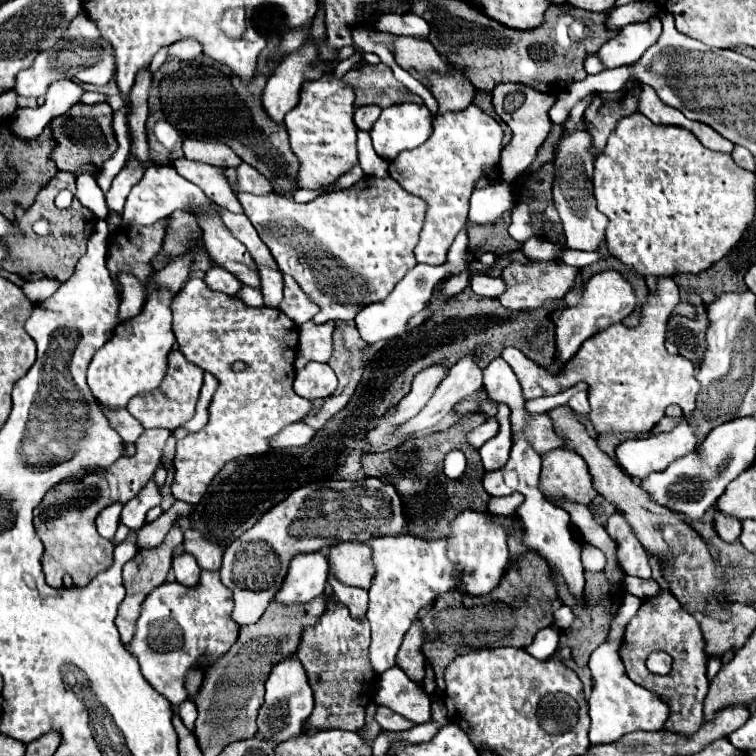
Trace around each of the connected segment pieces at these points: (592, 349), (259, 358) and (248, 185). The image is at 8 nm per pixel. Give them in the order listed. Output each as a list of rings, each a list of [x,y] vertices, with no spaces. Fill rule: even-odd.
[[[658,278],[658,292],[648,296],[648,302],[642,308],[640,326],[626,328],[624,324],[612,324],[608,330],[594,334],[566,362],[560,374],[548,374],[516,348],[506,348],[502,358],[518,376],[525,400],[553,396],[578,382],[586,382],[592,406],[590,422],[596,432],[648,432],[664,416],[664,410],[670,404],[678,404],[684,418],[690,420],[696,408],[696,394],[700,390],[696,370],[692,362],[682,356],[668,354],[664,348],[666,322],[678,302],[680,296],[674,280]],[[528,388],[532,388],[532,394]]]
[[[190,278],[176,294],[172,302],[172,314],[174,314],[174,336],[182,354],[202,370],[214,374],[218,380],[218,390],[214,392],[214,398],[208,408],[210,412],[208,424],[202,430],[178,440],[176,454],[172,460],[174,464],[172,496],[188,504],[198,504],[200,498],[204,496],[204,490],[208,488],[208,482],[218,474],[220,466],[224,466],[226,462],[238,456],[264,454],[264,450],[270,450],[268,438],[278,434],[284,426],[302,420],[312,410],[312,402],[298,396],[292,388],[298,328],[284,312],[266,306],[250,308],[226,294],[212,294],[212,290],[204,286],[204,280]],[[238,360],[242,360],[246,368],[242,372],[232,372],[232,364]]]
[[[240,164],[238,166],[238,190],[246,190],[250,194],[272,194],[272,184],[252,166]]]

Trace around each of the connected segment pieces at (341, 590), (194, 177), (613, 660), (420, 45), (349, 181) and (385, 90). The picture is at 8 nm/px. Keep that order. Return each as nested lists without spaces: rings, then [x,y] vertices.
[[[328,574],[328,582],[336,598],[350,610],[350,614],[354,618],[364,618],[366,616],[366,610],[368,610],[368,591],[351,587],[344,586],[333,574]]]
[[[178,158],[174,160],[174,168],[180,176],[184,176],[186,180],[194,182],[196,186],[202,188],[202,192],[212,198],[212,202],[216,202],[218,206],[230,210],[230,212],[242,212],[240,210],[240,202],[238,198],[232,194],[230,186],[224,182],[220,170],[216,166],[208,166],[208,164],[196,164],[188,158]]]
[[[618,642],[600,644],[588,660],[588,668],[596,682],[596,686],[592,688],[592,694],[588,698],[590,720],[592,720],[592,724],[590,724],[590,742],[592,744],[610,744],[610,742],[616,742],[618,738],[622,738],[624,734],[636,732],[636,730],[660,730],[664,726],[664,722],[668,720],[668,706],[660,698],[654,698],[652,692],[644,690],[642,686],[636,686],[624,674],[618,648],[620,648]]]
[[[398,36],[396,40],[396,62],[404,70],[418,70],[424,74],[448,74],[448,62],[436,54],[428,40],[414,36]]]
[[[356,165],[346,174],[341,176],[341,178],[337,181],[336,184],[323,189],[322,193],[349,188],[350,186],[356,184],[358,181],[362,180],[362,178],[364,177],[366,177],[364,171],[359,165]]]
[[[360,64],[346,74],[346,82],[356,88],[356,106],[378,104],[388,108],[392,104],[414,102],[422,104],[422,98],[412,94],[404,84],[394,80],[392,70],[386,64]]]

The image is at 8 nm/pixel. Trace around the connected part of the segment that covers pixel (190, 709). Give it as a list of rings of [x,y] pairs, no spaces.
[[[186,700],[186,702],[182,702],[182,704],[178,706],[178,714],[180,714],[182,722],[192,730],[194,720],[196,720],[196,706],[194,706],[190,700]]]

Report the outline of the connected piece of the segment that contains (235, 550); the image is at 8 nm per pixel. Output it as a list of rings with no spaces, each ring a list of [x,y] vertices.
[[[302,486],[298,490],[294,490],[286,500],[282,500],[280,504],[272,506],[248,532],[244,532],[240,538],[236,538],[224,552],[224,562],[220,568],[220,576],[222,576],[222,584],[228,586],[234,592],[234,612],[232,612],[232,620],[240,626],[246,624],[254,624],[260,620],[260,616],[266,612],[268,604],[274,600],[276,592],[280,590],[286,572],[288,572],[288,564],[290,560],[298,554],[298,552],[312,552],[312,550],[324,550],[330,546],[336,546],[340,542],[346,540],[360,540],[360,542],[368,542],[370,538],[376,536],[396,536],[404,532],[406,526],[406,518],[404,518],[404,510],[402,510],[402,502],[396,494],[396,490],[390,486],[390,496],[382,496],[382,494],[368,494],[364,490],[332,490],[332,494],[324,492],[318,494],[322,488],[326,486]]]

